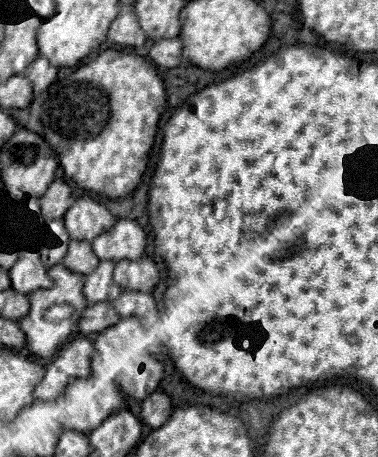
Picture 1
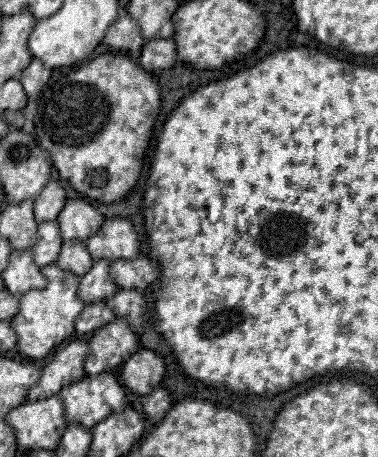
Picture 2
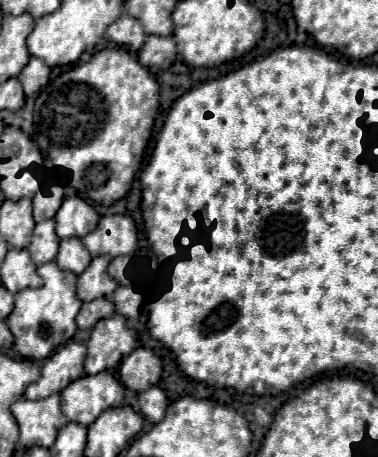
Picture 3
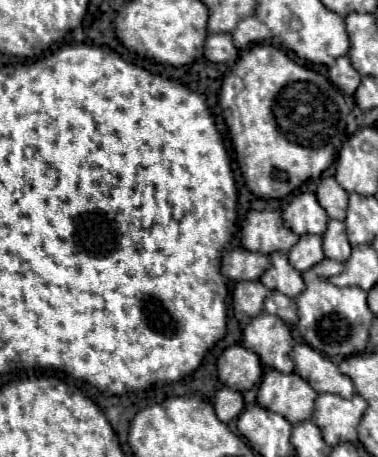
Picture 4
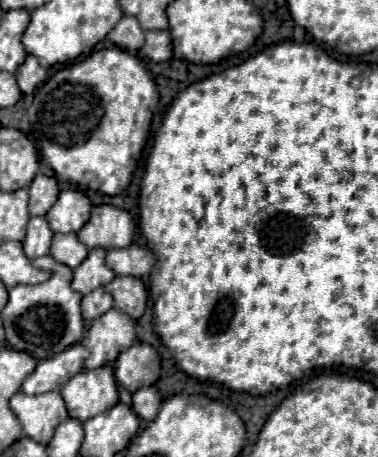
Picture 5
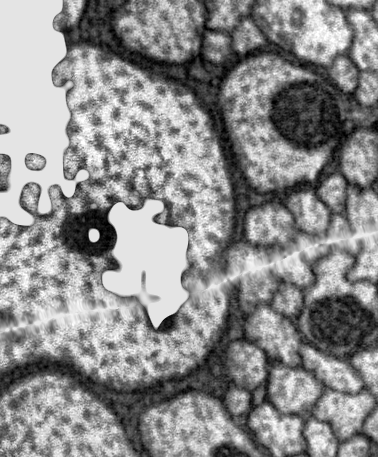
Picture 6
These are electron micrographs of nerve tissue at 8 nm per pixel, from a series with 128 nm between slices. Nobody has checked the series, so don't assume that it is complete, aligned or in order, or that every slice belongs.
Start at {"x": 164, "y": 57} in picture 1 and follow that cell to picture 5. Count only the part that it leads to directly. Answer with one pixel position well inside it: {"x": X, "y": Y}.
{"x": 158, "y": 46}

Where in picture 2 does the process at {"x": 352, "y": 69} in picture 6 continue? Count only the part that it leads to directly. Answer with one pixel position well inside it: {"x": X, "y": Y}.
{"x": 32, "y": 79}

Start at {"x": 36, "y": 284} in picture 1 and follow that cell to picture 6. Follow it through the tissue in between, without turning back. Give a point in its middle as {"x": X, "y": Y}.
{"x": 376, "y": 260}

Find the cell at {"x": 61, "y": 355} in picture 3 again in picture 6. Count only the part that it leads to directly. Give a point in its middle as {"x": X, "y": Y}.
{"x": 335, "y": 373}

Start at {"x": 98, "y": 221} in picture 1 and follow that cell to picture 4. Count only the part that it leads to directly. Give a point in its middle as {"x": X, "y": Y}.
{"x": 304, "y": 216}

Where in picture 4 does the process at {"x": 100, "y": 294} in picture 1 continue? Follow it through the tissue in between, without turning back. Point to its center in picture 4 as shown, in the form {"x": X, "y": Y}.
{"x": 283, "y": 277}

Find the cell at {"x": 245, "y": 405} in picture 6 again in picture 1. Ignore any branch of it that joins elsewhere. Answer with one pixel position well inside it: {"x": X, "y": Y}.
{"x": 156, "y": 410}

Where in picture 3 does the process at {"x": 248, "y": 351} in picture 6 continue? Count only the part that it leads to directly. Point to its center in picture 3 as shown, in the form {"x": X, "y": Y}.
{"x": 141, "y": 369}

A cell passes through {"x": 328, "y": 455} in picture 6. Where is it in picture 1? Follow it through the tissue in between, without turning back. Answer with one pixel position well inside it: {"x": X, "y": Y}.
{"x": 71, "y": 451}

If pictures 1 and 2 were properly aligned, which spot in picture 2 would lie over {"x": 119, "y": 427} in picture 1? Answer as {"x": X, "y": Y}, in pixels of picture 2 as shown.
{"x": 123, "y": 423}

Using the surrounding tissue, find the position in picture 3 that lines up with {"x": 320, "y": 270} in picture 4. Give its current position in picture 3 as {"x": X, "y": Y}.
{"x": 57, "y": 270}

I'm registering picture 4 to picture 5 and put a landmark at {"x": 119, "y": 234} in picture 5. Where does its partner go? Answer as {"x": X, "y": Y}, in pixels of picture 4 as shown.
{"x": 258, "y": 234}

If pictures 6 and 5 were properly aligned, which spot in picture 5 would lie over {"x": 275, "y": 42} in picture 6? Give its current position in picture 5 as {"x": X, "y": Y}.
{"x": 97, "y": 41}

